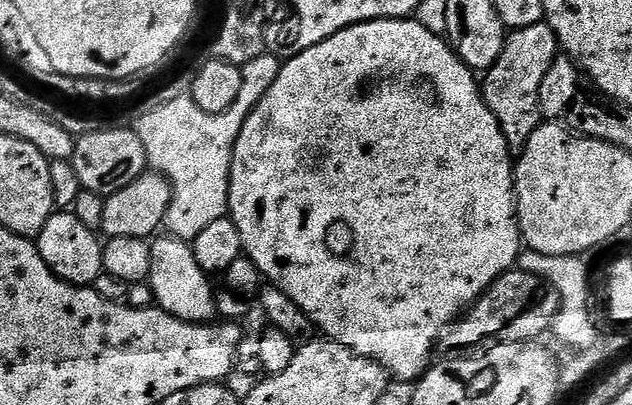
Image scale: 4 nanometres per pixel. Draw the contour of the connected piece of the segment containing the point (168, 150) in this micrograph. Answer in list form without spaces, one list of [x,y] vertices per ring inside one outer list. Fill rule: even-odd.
[[[272,51],[250,59],[242,66],[242,92],[234,99],[234,107],[222,115],[202,111],[191,95],[185,95],[166,103],[166,107],[158,107],[158,111],[141,112],[140,118],[131,122],[130,128],[142,139],[142,147],[146,147],[149,166],[172,185],[172,202],[163,223],[171,236],[190,243],[207,225],[229,216],[228,180],[234,143],[250,111],[278,79],[281,64],[281,58],[276,58]]]

